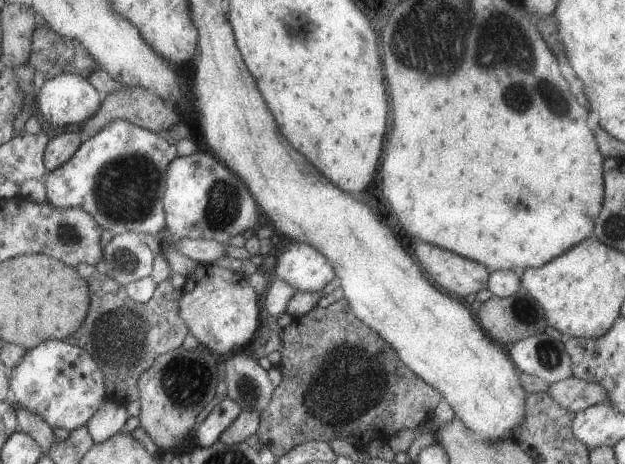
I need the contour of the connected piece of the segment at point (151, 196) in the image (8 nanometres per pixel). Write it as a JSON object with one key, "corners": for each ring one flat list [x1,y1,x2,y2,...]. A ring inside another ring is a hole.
{"corners":[[122,119,110,121,98,134,85,138,68,162,46,175,44,184,47,201,59,209,83,208,103,229,110,230,114,235,138,233,141,236,152,234,158,237,167,226,163,207,167,168,178,156,177,146,164,139,163,134,146,130]]}

